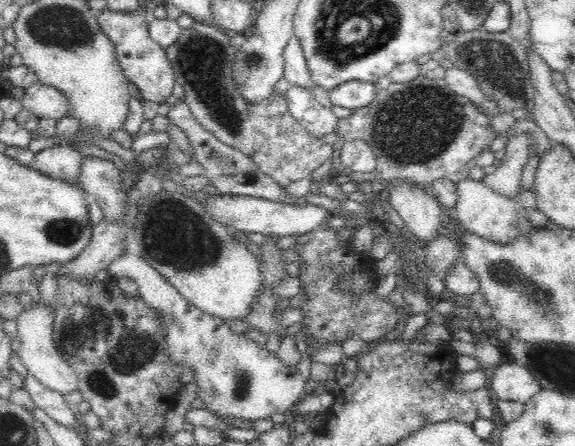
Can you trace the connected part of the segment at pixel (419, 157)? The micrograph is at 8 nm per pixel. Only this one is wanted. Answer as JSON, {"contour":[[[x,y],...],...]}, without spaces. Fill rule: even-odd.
{"contour":[[[423,75],[406,83],[393,82],[388,88],[379,89],[376,98],[368,106],[347,113],[343,119],[338,120],[334,130],[337,139],[333,144],[331,172],[336,175],[348,173],[349,180],[359,183],[377,180],[384,185],[394,180],[407,180],[425,189],[432,182],[446,178],[456,184],[469,178],[469,170],[476,166],[480,154],[491,148],[497,133],[491,128],[490,121],[479,106],[452,91],[444,79],[430,79]],[[356,139],[366,142],[374,152],[376,168],[370,173],[352,173],[341,166],[340,154],[344,142]]]}

